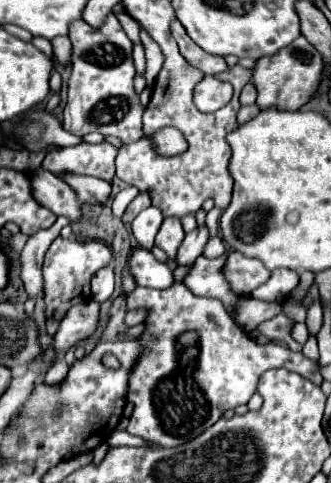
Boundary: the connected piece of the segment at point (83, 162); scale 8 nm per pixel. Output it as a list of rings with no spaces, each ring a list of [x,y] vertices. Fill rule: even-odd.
[[[79,143],[73,147],[49,151],[41,167],[55,173],[57,177],[65,173],[73,173],[73,175],[89,175],[99,179],[113,179],[115,155],[117,149],[109,143],[99,143],[99,145]]]

